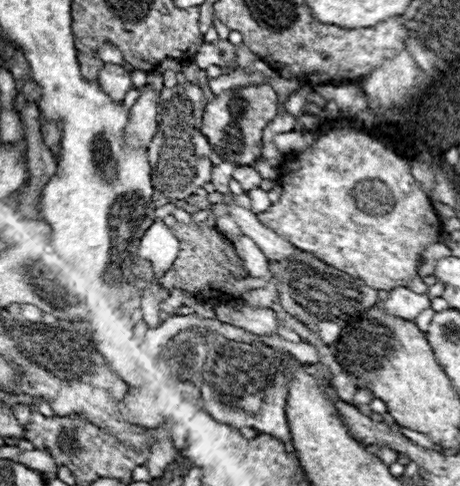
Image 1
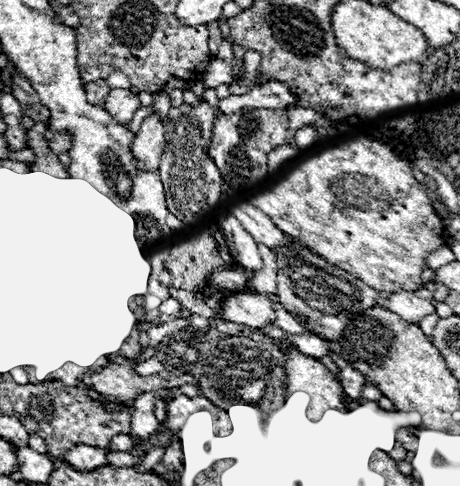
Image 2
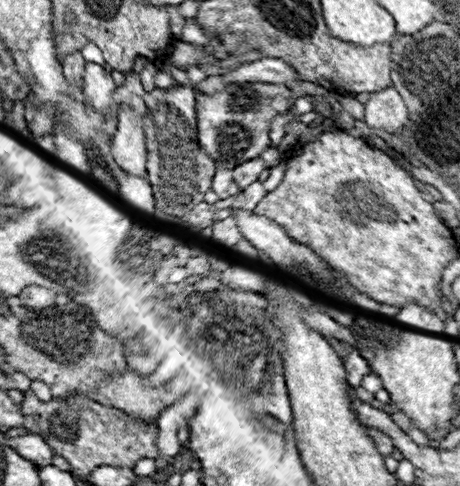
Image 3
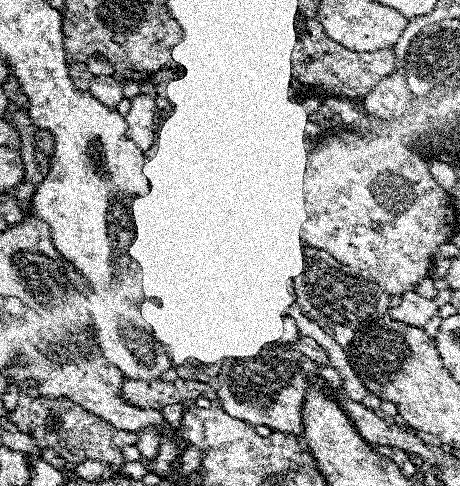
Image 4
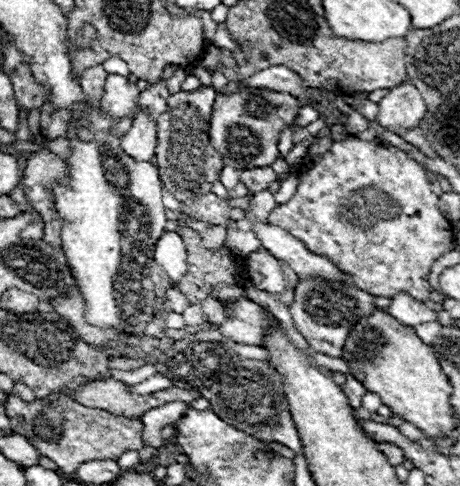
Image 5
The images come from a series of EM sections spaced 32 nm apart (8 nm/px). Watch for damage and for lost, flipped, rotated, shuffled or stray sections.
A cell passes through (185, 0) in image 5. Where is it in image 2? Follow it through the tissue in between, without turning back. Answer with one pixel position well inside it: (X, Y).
(202, 3)

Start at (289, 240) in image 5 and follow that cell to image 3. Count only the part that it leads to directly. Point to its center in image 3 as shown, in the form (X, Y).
(266, 236)

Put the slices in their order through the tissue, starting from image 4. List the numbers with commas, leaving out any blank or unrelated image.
4, 1, 2, 3, 5

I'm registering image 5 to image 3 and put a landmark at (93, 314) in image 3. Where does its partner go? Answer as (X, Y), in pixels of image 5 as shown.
(76, 327)

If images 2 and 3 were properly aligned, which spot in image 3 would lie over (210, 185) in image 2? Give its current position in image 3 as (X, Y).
(202, 174)

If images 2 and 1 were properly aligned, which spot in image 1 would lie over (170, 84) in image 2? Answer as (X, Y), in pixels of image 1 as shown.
(165, 65)

